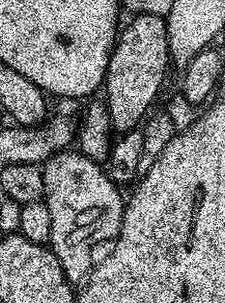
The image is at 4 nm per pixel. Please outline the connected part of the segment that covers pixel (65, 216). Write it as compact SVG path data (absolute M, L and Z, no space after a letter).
M79 149L59 151L42 167L44 173L43 202L50 209L50 237L54 257L62 265L68 282L79 285L88 278L94 266L92 250L99 243L111 244L120 231L124 216L125 196L120 196L116 183L101 164L90 161Z

